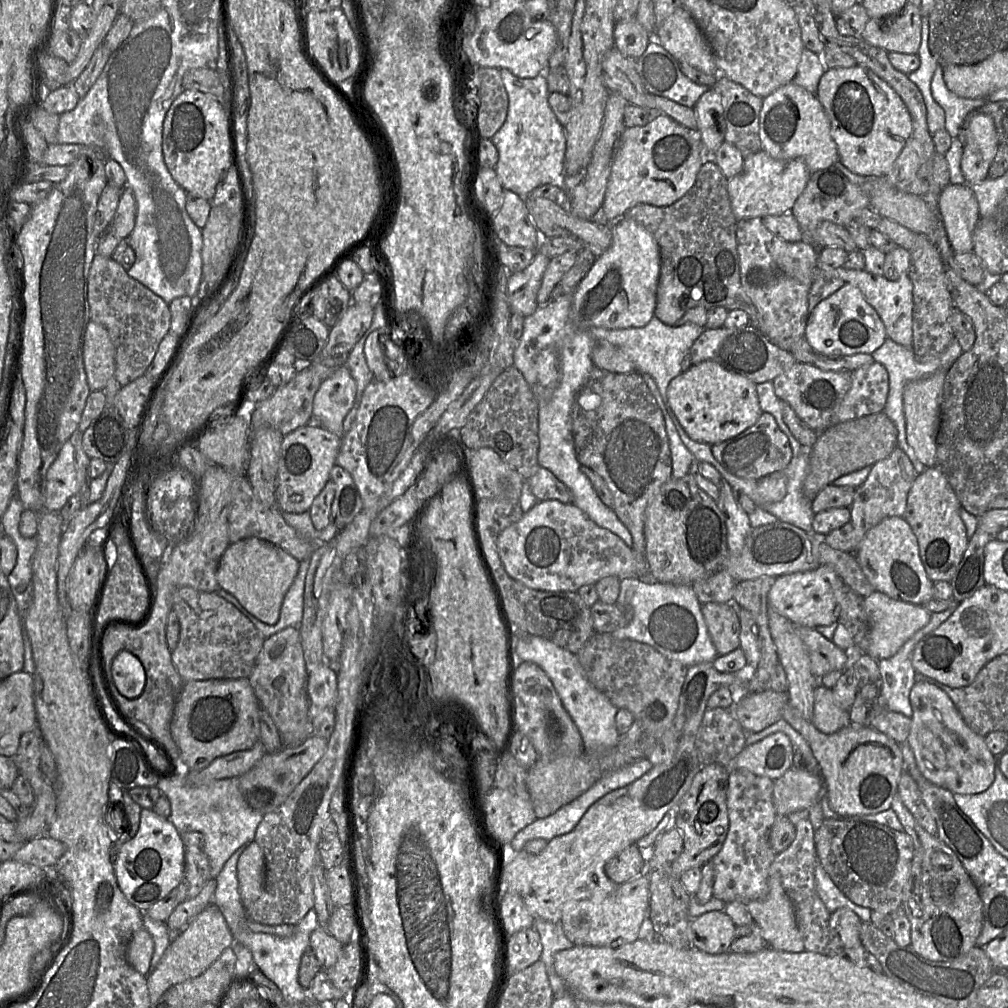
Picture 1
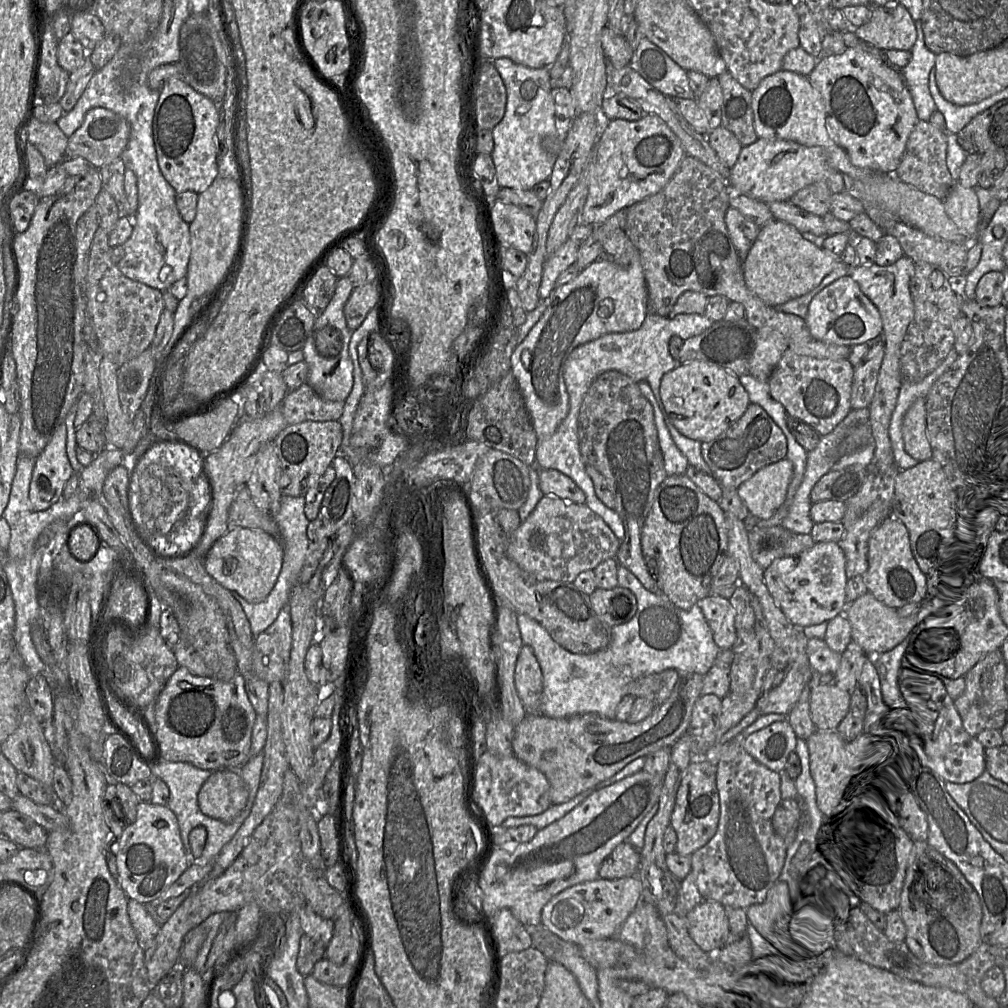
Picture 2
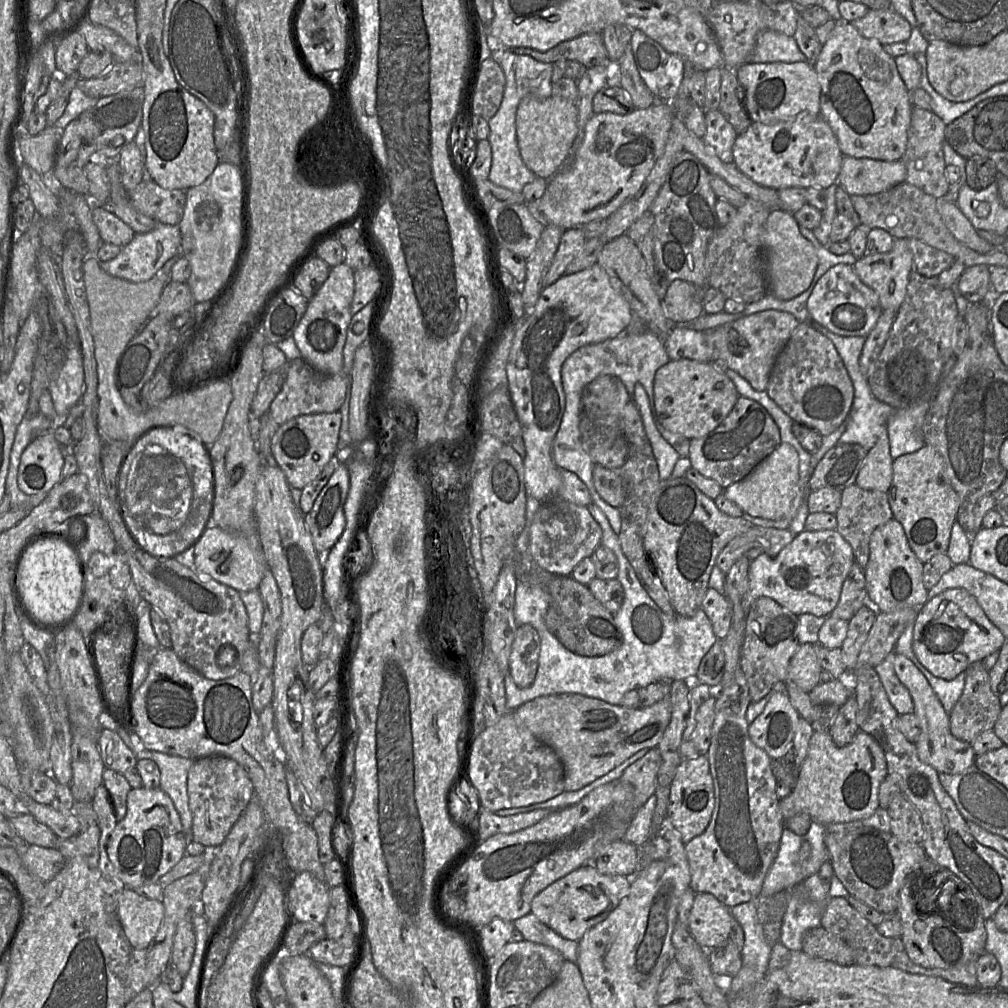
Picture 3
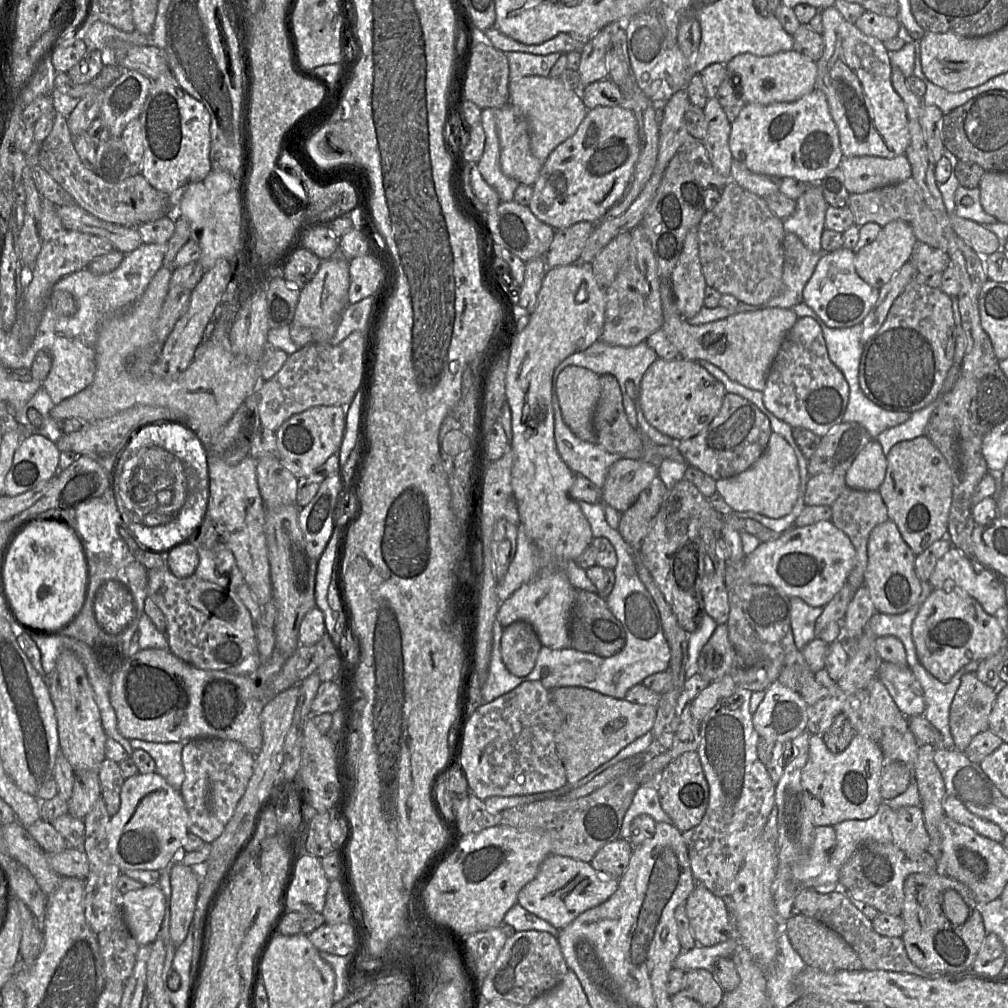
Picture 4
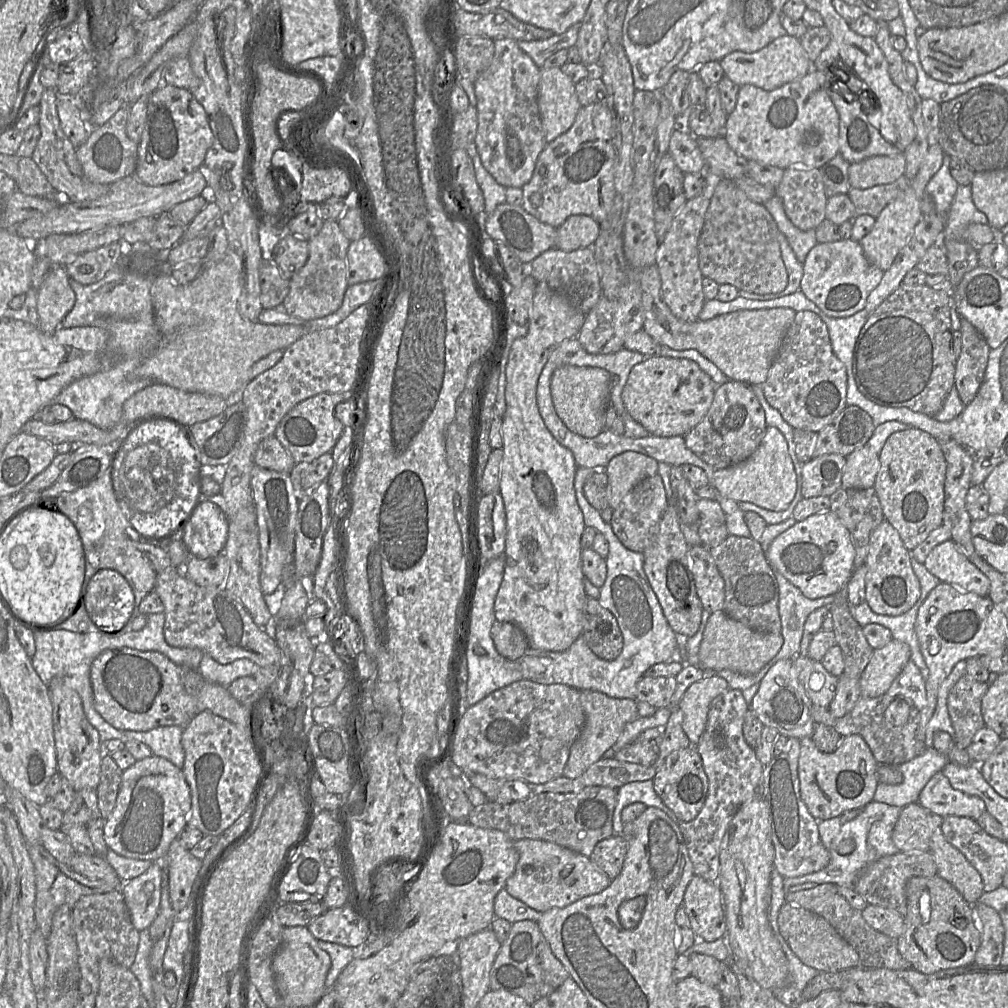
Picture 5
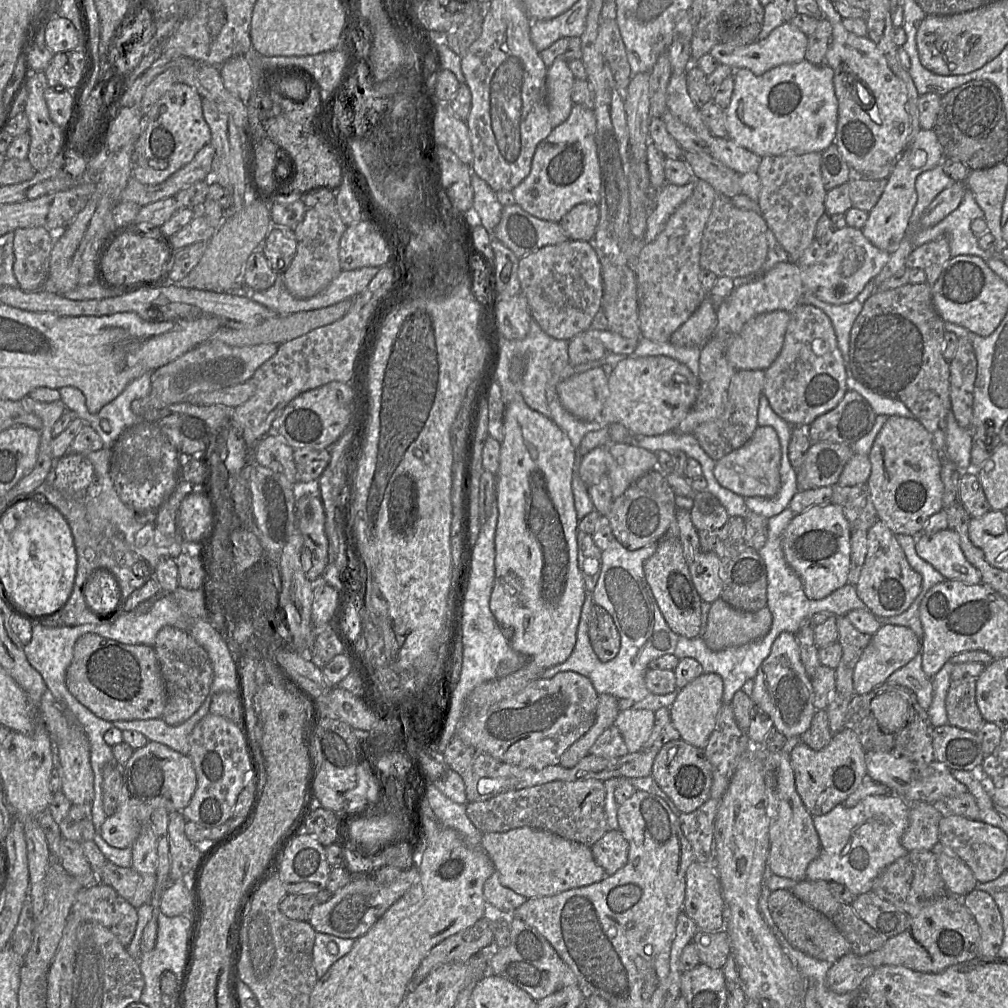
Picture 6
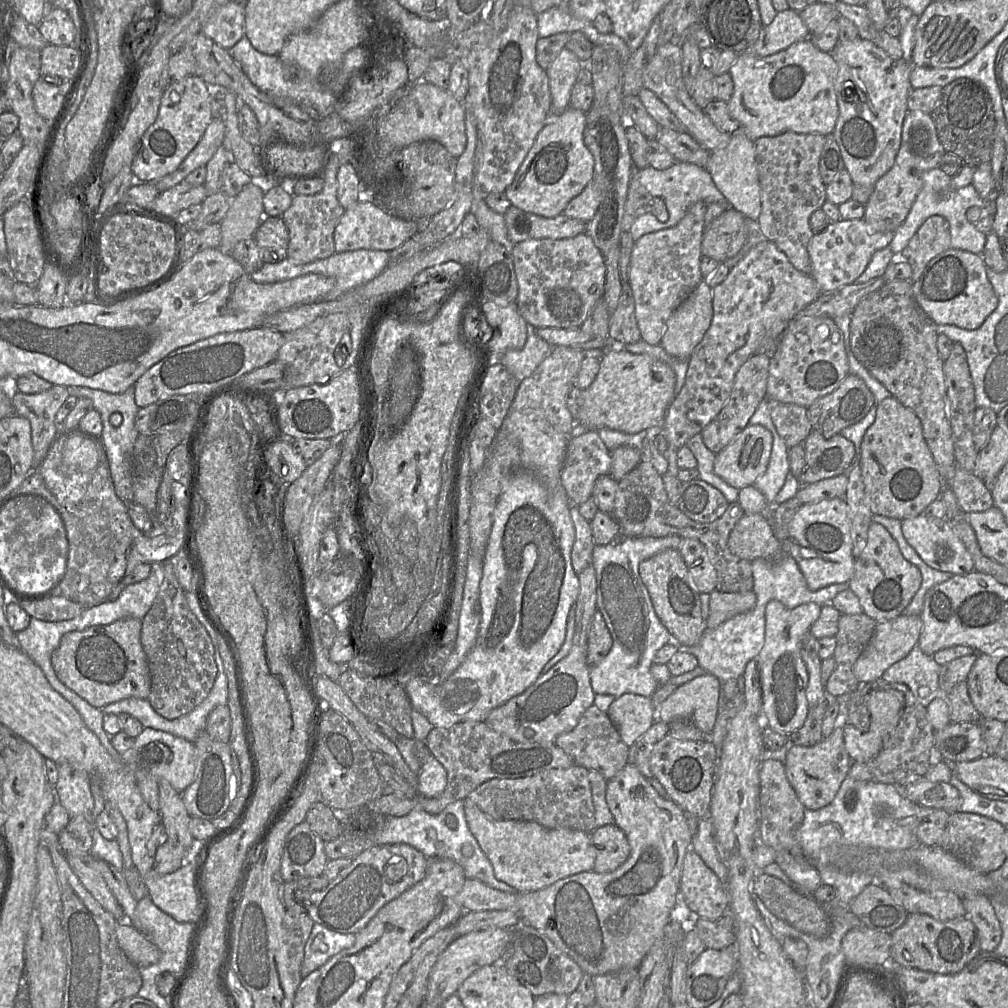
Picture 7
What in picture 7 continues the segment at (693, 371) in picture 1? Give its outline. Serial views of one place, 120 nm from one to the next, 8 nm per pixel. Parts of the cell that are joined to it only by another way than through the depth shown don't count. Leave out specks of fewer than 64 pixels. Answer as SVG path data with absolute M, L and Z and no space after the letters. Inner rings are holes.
M608 349L600 358L600 369L592 384L584 390L576 387L576 423L589 429L608 428L627 434L662 426L675 397L675 385L675 372L666 363L647 354Z

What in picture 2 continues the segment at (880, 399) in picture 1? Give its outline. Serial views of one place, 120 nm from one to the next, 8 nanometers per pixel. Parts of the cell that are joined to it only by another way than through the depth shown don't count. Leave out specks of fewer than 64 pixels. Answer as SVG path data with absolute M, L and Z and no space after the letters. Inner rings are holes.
M879 340L855 367L850 399L852 409L866 408L871 404L883 358L884 344Z

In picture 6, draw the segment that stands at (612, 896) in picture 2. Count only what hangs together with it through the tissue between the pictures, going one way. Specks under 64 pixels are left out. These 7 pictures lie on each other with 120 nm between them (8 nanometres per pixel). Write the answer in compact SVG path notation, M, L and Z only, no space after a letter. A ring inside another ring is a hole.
M520 827L481 836L481 848L490 857L502 886L525 898L554 896L600 882L607 874L592 856L591 847L546 830Z

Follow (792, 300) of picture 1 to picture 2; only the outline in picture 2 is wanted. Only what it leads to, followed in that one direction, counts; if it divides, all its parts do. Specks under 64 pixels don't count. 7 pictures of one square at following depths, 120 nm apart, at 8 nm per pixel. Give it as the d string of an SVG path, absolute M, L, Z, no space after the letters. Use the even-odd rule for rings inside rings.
M731 206L725 213L725 223L739 257L744 260L759 234L760 227Z

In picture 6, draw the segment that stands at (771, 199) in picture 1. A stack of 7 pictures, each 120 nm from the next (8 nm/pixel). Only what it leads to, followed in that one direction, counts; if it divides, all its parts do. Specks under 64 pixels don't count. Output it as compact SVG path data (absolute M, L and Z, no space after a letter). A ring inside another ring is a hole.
M806 59L796 64L777 66L761 76L745 68L734 70L734 91L730 105L725 110L728 138L760 157L784 153L822 153L835 142L837 131L838 100L833 75L831 67L825 64L813 65Z

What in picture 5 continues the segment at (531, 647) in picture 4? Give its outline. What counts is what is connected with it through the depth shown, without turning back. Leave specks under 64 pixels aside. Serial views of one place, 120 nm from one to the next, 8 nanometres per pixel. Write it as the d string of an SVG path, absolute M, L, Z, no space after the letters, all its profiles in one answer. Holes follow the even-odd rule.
M495 621L491 636L497 652L508 660L516 660L530 647L523 631L512 623Z

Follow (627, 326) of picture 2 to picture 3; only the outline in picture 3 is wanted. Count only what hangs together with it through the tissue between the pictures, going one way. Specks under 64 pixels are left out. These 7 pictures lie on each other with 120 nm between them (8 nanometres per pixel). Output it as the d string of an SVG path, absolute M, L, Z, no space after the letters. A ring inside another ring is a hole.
M596 263L574 274L564 274L552 285L544 288L534 308L526 311L525 315L528 319L516 330L507 361L508 392L522 427L526 450L523 459L526 494L529 498L545 503L557 497L561 485L561 471L553 461L552 443L566 405L561 381L562 365L579 348L623 334L633 318L633 312L629 303L613 288L605 270Z

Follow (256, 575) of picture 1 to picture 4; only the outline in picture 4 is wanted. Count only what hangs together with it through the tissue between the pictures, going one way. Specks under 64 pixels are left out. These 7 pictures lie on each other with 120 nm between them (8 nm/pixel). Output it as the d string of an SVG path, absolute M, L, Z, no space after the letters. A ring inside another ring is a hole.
M219 542L213 547L198 546L199 563L194 575L200 579L235 591L245 583L233 552Z

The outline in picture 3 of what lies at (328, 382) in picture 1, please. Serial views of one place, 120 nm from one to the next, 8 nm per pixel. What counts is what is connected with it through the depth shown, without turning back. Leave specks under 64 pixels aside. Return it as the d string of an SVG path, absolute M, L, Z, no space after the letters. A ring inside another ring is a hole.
M344 262L330 267L329 275L316 294L308 300L306 311L294 330L293 338L301 358L318 371L335 375L343 370L343 348L351 320L354 270Z

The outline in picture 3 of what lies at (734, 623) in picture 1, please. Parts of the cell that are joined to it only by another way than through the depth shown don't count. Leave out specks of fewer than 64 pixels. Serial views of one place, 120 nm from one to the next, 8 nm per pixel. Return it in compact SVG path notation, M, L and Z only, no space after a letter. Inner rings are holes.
M708 588L701 604L701 609L709 618L717 639L723 640L730 628L732 607L724 595L713 588Z

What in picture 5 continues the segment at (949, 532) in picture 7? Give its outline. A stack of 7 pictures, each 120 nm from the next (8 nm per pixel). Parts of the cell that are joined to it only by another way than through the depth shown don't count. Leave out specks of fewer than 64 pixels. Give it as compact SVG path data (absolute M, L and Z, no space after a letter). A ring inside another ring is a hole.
M952 539L937 545L923 564L940 582L981 596L989 594L988 577L968 559Z

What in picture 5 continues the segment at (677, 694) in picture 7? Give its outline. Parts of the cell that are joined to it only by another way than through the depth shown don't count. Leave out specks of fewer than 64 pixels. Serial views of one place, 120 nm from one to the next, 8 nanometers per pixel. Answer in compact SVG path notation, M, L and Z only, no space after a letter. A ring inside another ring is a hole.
M706 673L704 678L691 684L685 691L677 708L683 712L682 728L691 746L696 746L705 729L712 701L728 689L724 678Z

